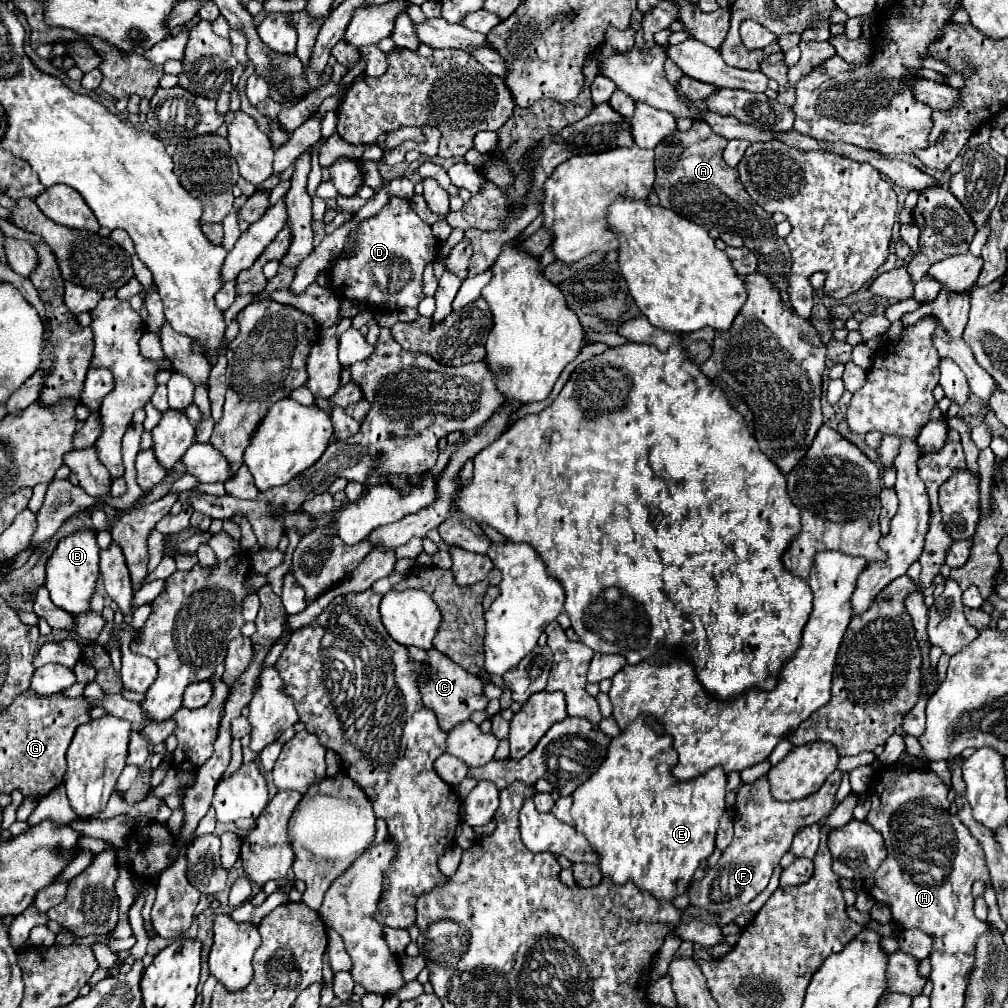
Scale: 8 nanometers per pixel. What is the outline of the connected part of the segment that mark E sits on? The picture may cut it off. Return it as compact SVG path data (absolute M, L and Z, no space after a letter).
M643 719L633 721L611 741L599 771L573 791L571 807L575 831L585 835L595 855L599 855L597 867L601 875L609 877L615 885L633 881L641 891L651 893L663 903L673 903L679 895L685 895L695 869L715 851L715 831L725 811L727 785L727 777L719 767L689 781L673 779L671 767L677 763L677 753L671 743L669 735L655 733Z

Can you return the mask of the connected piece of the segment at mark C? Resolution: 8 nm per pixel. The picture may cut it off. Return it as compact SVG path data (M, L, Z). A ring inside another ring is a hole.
M437 649L427 651L427 661L421 663L425 675L419 675L419 691L423 697L423 705L437 715L437 723L443 731L451 731L457 723L469 719L473 711L483 711L487 699L483 697L483 681L477 675L463 671L455 661L443 655Z

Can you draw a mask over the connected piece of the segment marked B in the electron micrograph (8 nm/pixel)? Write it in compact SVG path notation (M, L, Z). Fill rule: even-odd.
M79 529L77 533L67 535L59 541L53 555L47 559L47 579L45 587L51 593L51 601L65 609L71 615L79 615L89 611L89 599L95 589L95 581L99 577L99 545L97 533L93 529Z

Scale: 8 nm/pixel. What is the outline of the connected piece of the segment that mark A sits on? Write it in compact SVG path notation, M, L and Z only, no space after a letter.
M693 121L689 131L677 131L675 135L663 139L655 147L655 191L659 195L659 203L675 213L681 213L685 219L711 229L711 225L719 231L737 233L745 247L755 253L759 267L757 271L767 275L773 281L773 287L779 291L783 299L783 307L791 307L787 295L787 277L791 273L791 253L785 243L775 233L775 223L771 213L763 211L743 189L739 183L737 169L727 167L723 161L723 149L727 139L715 135L707 123Z

